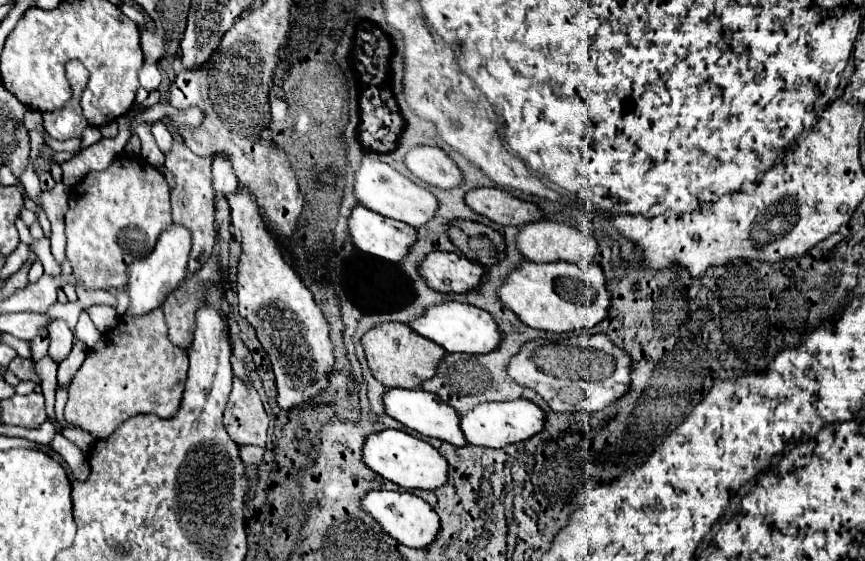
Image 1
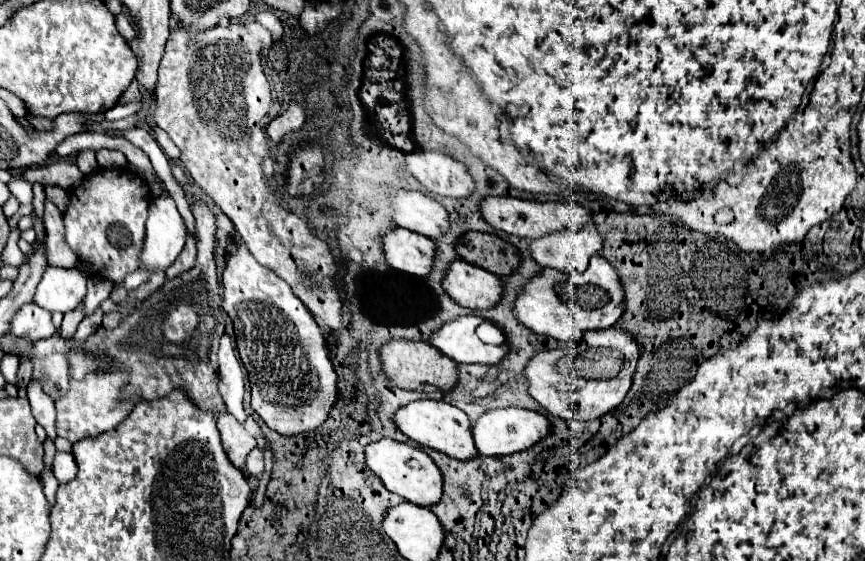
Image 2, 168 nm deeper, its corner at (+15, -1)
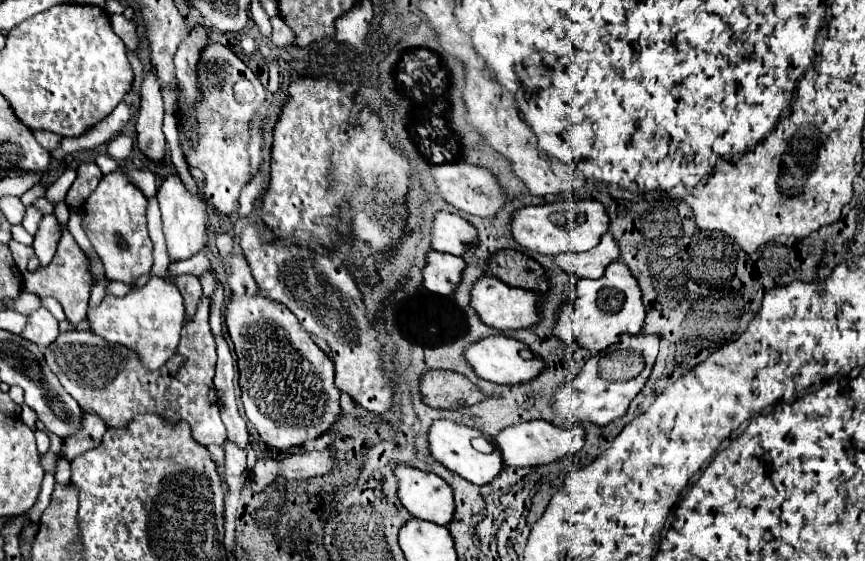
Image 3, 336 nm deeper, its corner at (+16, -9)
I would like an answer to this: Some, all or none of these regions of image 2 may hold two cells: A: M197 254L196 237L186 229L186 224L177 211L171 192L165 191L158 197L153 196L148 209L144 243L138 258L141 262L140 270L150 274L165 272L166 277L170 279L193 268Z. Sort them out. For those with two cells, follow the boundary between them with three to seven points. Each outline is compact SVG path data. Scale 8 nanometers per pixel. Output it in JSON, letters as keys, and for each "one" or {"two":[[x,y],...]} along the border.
{"A":{"two":[[187,230],[182,249],[164,271]]}}

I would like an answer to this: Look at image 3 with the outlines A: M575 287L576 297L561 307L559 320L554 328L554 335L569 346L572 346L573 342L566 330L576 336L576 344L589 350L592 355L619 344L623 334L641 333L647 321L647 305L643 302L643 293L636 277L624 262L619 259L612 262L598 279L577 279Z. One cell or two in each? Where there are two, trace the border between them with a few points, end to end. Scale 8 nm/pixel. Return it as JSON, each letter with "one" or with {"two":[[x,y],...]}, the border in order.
{"A":"one"}

